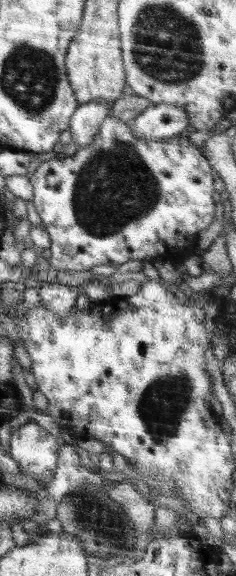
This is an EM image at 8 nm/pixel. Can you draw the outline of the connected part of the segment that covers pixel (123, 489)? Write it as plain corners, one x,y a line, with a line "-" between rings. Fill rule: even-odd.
130,481
117,482
106,492
113,502
122,506
122,510
130,518
134,530
144,533
154,526
157,507
138,493

